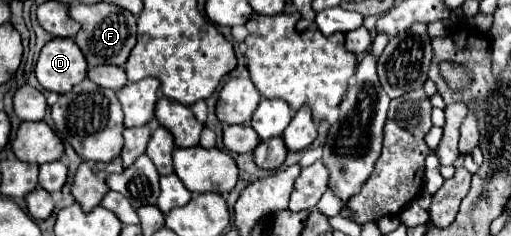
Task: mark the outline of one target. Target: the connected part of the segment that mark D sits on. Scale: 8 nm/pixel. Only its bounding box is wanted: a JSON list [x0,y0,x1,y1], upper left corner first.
[35,37,87,93]

